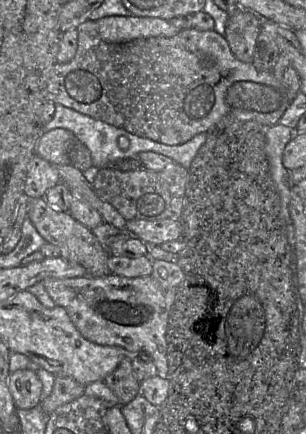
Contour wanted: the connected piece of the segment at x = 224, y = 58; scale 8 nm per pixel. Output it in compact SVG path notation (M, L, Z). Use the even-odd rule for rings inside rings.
M92 20L83 22L76 30L78 33L78 47L76 54L71 61L67 63L56 62L49 70L48 78L45 83L45 100L63 105L117 128L122 128L139 137L148 138L166 145L180 145L186 143L200 133L206 133L224 117L255 121L263 127L273 126L279 124L282 115L290 105L290 93L275 77L273 72L260 71L253 65L253 63L245 63L238 60L232 53L224 35L221 35L214 30L186 28L181 29L172 37L138 38L122 43L107 43L101 40L96 33L95 23Z

